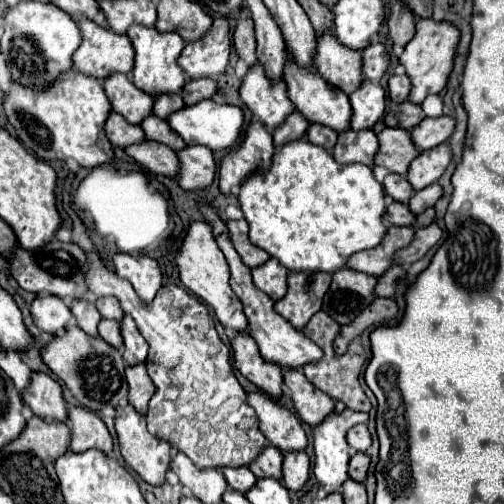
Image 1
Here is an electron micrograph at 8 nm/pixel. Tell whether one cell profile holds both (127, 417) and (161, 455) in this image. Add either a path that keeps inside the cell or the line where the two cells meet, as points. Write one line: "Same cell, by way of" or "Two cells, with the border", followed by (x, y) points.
Same cell, by way of (142, 442)

